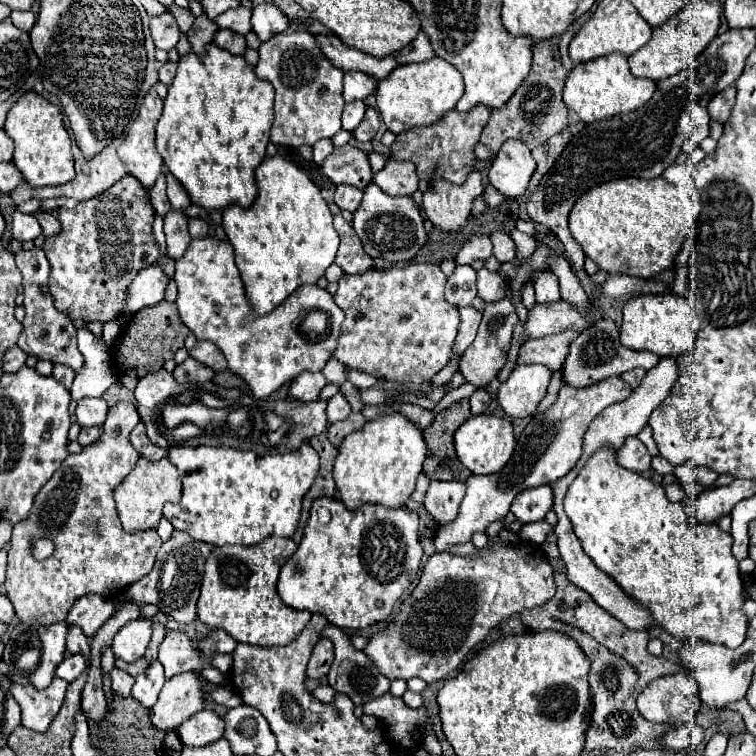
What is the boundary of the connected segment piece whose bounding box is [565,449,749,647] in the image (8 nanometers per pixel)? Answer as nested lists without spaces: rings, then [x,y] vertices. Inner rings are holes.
[[[599,449],[591,459],[587,459],[581,473],[569,485],[565,495],[565,513],[591,561],[631,599],[649,609],[653,621],[657,621],[657,625],[661,625],[669,635],[723,643],[727,647],[737,647],[737,643],[745,641],[749,623],[741,611],[745,595],[739,563],[731,553],[731,533],[721,531],[717,523],[693,525],[683,503],[671,503],[661,485],[619,467],[613,449]]]

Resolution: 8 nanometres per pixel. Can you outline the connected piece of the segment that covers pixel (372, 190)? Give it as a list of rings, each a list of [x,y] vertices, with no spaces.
[[[375,183],[365,187],[363,201],[359,209],[353,213],[353,229],[363,241],[365,253],[373,259],[387,259],[393,263],[411,261],[415,253],[425,245],[427,233],[423,229],[423,219],[419,215],[419,207],[411,197],[389,197]]]

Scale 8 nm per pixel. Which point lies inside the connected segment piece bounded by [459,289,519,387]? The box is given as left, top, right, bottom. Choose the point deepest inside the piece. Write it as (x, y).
(486, 356)

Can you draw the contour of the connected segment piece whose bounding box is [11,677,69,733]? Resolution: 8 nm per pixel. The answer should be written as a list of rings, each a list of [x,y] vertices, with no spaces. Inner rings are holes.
[[[55,677],[45,689],[35,689],[33,685],[17,685],[11,681],[11,693],[21,707],[21,725],[37,733],[45,733],[63,705],[67,685],[69,683],[65,683],[61,677]]]

